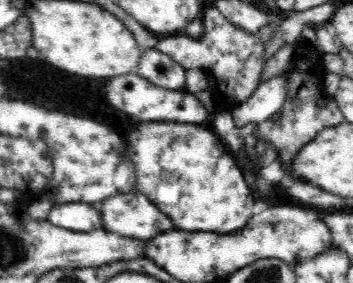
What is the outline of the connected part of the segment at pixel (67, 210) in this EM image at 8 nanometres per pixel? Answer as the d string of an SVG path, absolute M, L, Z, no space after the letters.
M85 202L55 203L47 219L55 226L67 230L87 232L102 228L102 218L97 206Z

